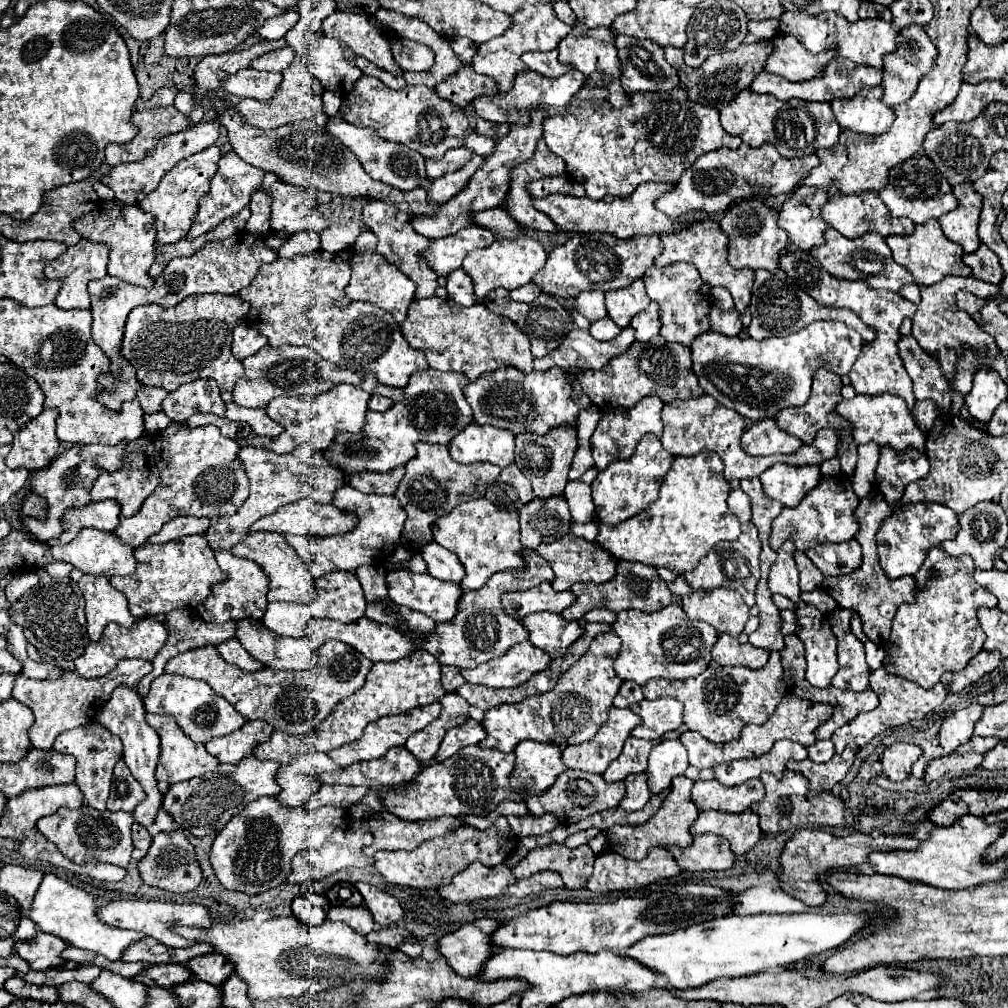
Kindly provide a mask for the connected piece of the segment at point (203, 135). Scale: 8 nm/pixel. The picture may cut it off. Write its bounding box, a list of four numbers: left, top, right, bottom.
[101,119,221,205]

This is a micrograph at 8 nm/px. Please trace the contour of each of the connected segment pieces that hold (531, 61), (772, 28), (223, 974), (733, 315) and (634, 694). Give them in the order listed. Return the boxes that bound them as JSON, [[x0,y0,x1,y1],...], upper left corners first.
[[521,51,571,77],[748,19,779,40],[185,953,233,987],[711,307,743,337],[613,681,643,707]]

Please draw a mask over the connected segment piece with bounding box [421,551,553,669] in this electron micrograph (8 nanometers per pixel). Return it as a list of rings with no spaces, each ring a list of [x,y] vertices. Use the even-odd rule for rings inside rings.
[[[527,551],[525,563],[527,563],[525,571],[495,573],[481,589],[463,593],[463,597],[459,599],[459,613],[455,615],[455,619],[451,619],[449,623],[439,623],[435,635],[429,635],[427,643],[423,643],[421,649],[435,655],[439,659],[439,663],[443,663],[443,665],[455,665],[455,667],[465,669],[465,667],[477,667],[477,665],[485,663],[487,659],[501,657],[515,643],[529,639],[529,633],[523,627],[523,623],[505,613],[505,609],[501,605],[501,597],[509,591],[529,589],[537,583],[551,581],[553,571],[551,571],[549,563],[545,559],[541,559],[535,551]]]

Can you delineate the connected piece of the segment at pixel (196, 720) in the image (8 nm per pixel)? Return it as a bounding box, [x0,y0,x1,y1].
[145,673,245,743]

